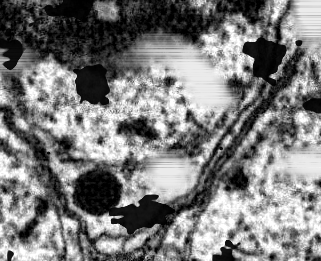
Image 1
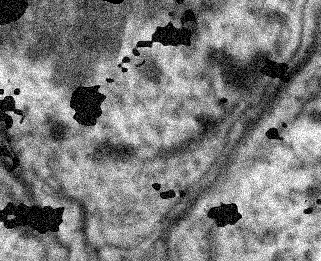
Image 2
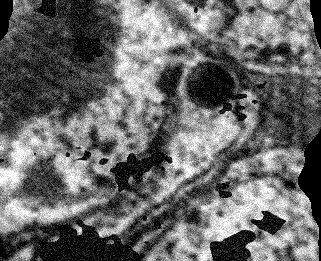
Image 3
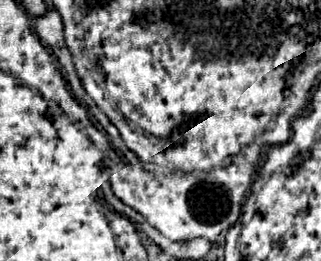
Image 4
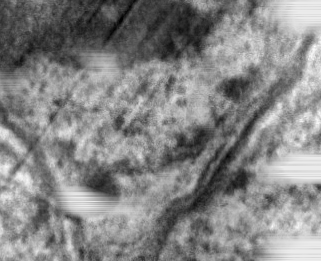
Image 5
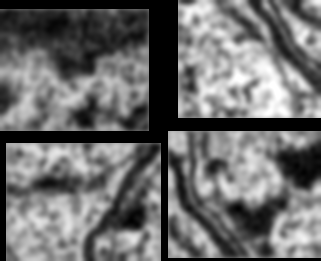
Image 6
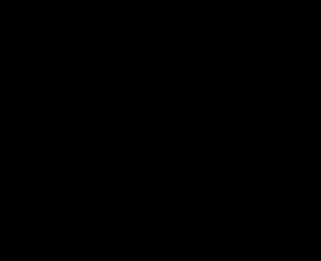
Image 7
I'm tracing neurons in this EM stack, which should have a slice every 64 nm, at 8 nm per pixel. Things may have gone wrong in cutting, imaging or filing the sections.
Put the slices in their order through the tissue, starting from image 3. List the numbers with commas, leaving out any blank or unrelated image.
3, 4, 1, 5, 6, 2

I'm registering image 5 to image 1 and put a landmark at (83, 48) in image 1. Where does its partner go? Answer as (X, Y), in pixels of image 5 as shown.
(83, 48)

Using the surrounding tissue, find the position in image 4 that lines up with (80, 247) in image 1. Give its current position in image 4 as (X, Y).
(225, 257)

